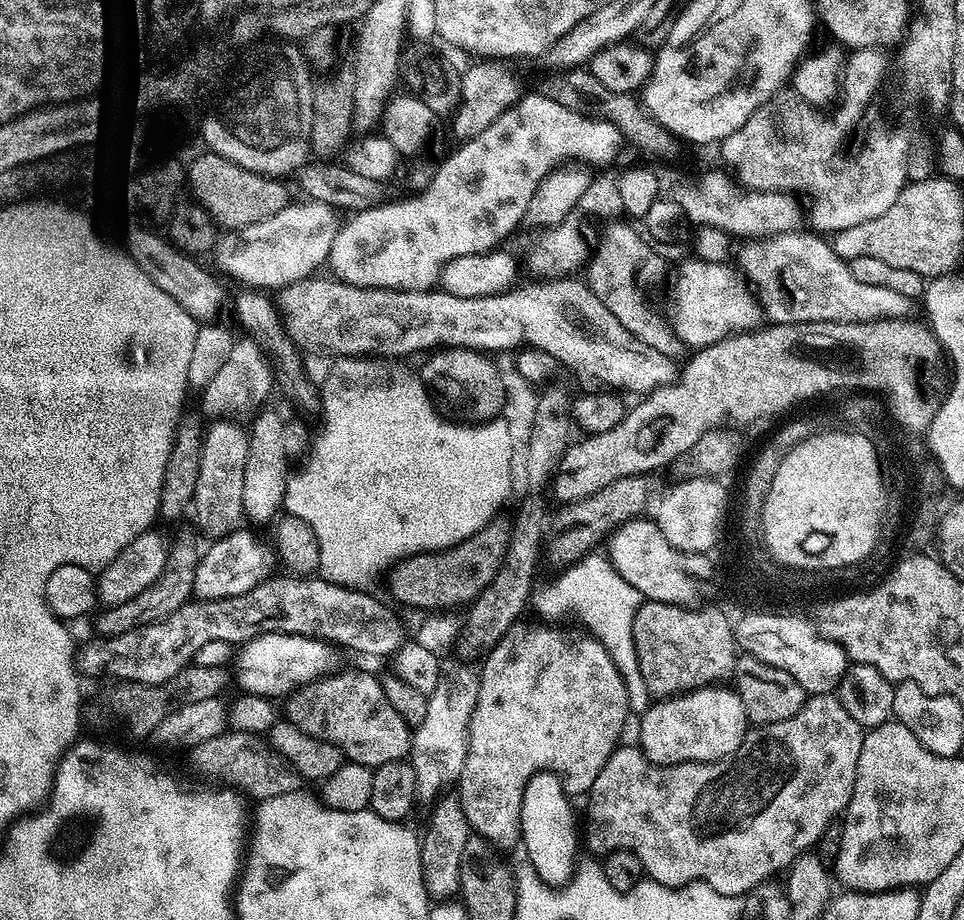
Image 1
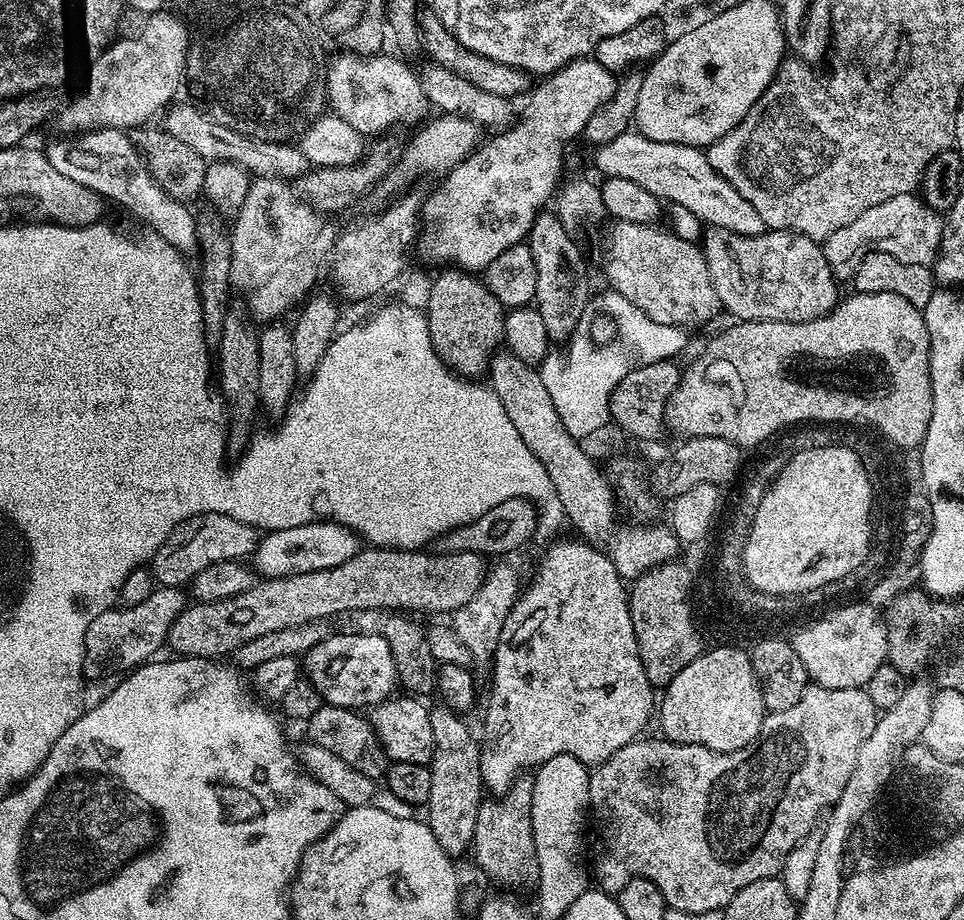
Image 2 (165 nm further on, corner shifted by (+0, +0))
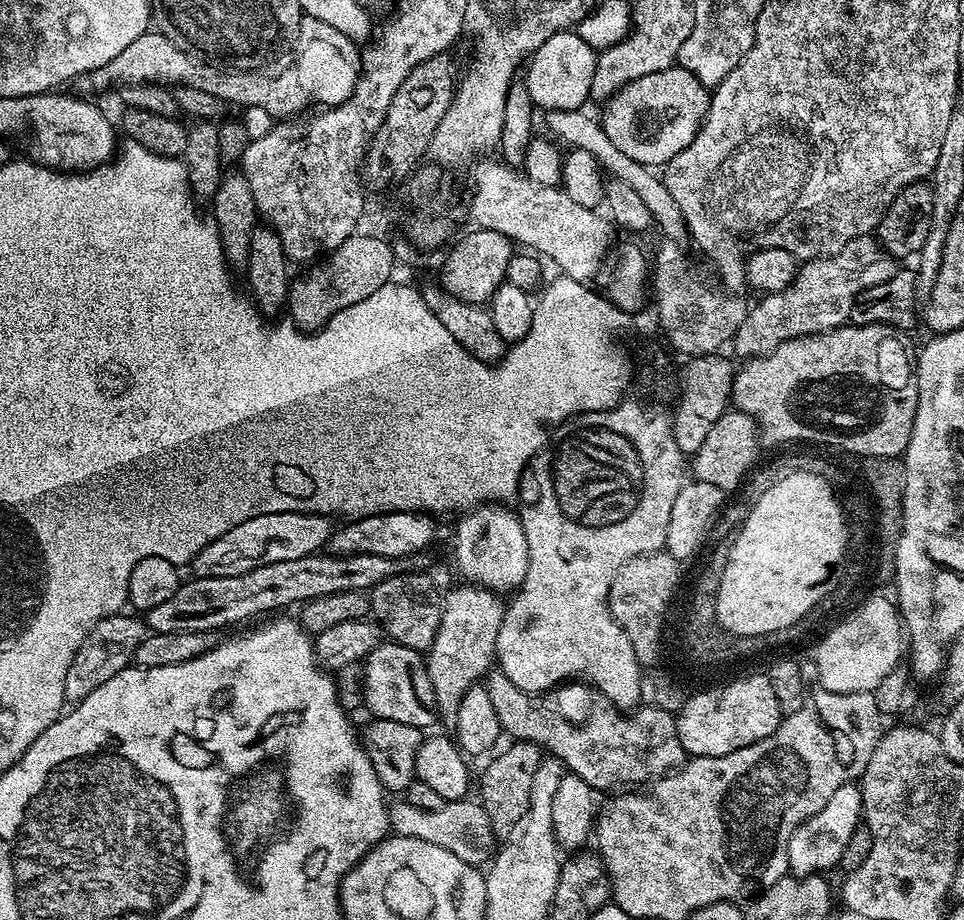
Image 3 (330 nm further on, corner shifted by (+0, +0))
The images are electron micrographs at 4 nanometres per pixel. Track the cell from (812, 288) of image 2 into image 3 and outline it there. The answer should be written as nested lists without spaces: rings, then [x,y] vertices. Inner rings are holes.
[[[584,108],[554,110],[553,112],[545,111],[543,113],[544,124],[553,132],[551,135],[557,141],[565,140],[569,149],[581,148],[585,152],[592,154],[600,164],[601,169],[609,177],[626,182],[646,204],[646,209],[652,215],[655,227],[660,227],[668,235],[667,239],[669,241],[679,241],[679,236],[683,237],[686,232],[684,219],[674,202],[674,198],[670,198],[670,190],[666,190],[665,181],[656,177],[652,173],[655,171],[649,165],[642,162],[634,162],[634,158],[629,158],[626,154],[622,154],[622,150],[618,150],[618,146],[614,146],[614,142],[610,142],[610,138],[606,138],[603,123],[597,117],[595,120],[594,117],[587,116],[586,113],[587,111]]]

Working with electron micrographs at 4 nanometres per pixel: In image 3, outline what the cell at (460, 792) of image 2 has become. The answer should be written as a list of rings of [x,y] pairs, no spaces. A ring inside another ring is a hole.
[[[467,582],[443,597],[443,612],[437,636],[426,652],[426,663],[430,674],[430,686],[434,686],[436,712],[448,726],[455,725],[458,706],[466,690],[483,681],[493,667],[496,658],[496,639],[504,621],[505,601],[488,588]]]

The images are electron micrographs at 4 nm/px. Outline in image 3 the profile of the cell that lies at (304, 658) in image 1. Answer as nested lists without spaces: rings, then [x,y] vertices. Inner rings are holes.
[[[393,642],[377,643],[375,650],[364,657],[364,700],[368,703],[371,714],[377,720],[402,722],[428,730],[432,723],[437,723],[436,699],[434,686],[430,686],[430,674],[425,657],[419,651]]]

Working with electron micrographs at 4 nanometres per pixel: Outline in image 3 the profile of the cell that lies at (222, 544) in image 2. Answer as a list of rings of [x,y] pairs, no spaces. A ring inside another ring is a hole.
[[[275,512],[262,514],[226,530],[214,542],[205,544],[190,561],[196,576],[233,576],[246,574],[258,566],[270,566],[270,562],[286,562],[290,558],[317,555],[332,536],[334,524],[329,517],[313,512]]]

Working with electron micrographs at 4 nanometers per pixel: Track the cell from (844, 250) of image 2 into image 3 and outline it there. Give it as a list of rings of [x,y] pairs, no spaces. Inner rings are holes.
[[[871,235],[859,236],[850,242],[846,242],[846,246],[842,246],[842,250],[838,250],[832,256],[820,256],[817,260],[803,261],[799,265],[796,276],[785,290],[761,295],[761,300],[756,305],[753,303],[747,309],[745,320],[734,337],[737,354],[740,355],[740,358],[762,356],[765,352],[775,350],[783,340],[793,340],[799,336],[825,332],[830,330],[828,324],[838,328],[839,325],[836,320],[841,320],[843,324],[849,323],[854,310],[849,308],[848,300],[855,304],[856,298],[864,293],[865,288],[873,288],[887,280],[890,275],[888,263],[890,263],[889,257],[886,255],[879,239],[873,238]]]

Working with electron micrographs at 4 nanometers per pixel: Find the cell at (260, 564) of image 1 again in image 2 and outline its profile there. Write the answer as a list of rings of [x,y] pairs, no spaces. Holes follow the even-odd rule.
[[[317,522],[261,535],[256,550],[250,557],[250,564],[261,577],[282,579],[341,566],[342,562],[354,558],[361,549],[362,541],[351,528],[331,522]]]

